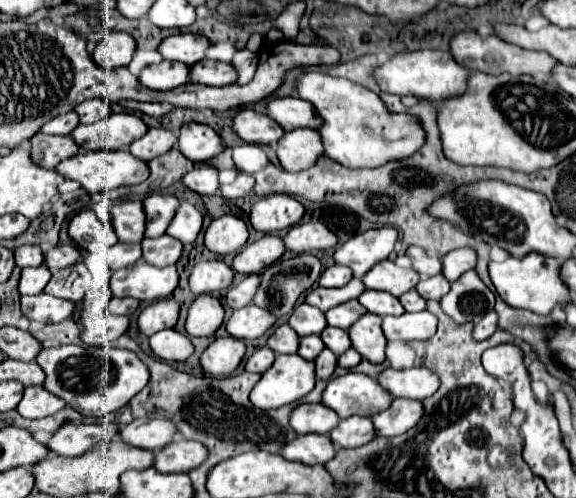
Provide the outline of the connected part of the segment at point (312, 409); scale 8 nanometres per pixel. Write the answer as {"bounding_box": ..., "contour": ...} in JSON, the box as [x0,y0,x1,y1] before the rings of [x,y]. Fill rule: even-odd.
{"bounding_box":[289,404,339,434],"contour":[[[299,404],[289,416],[289,424],[297,434],[327,434],[333,430],[333,426],[337,426],[337,420],[339,416],[323,404]]]}

